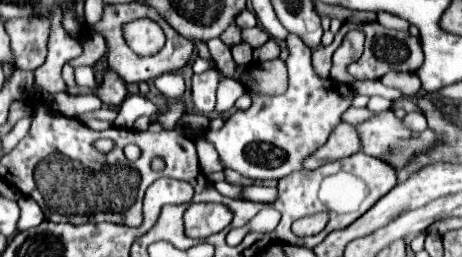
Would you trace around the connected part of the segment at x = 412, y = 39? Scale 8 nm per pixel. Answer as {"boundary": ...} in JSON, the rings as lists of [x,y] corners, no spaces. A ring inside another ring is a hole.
{"boundary":[[[364,22],[360,24],[360,30],[364,30],[366,34],[366,48],[364,48],[364,56],[358,62],[348,66],[348,72],[354,78],[368,80],[368,78],[382,78],[388,72],[416,72],[422,66],[424,54],[422,54],[420,40],[410,32],[390,30],[378,22]]]}

